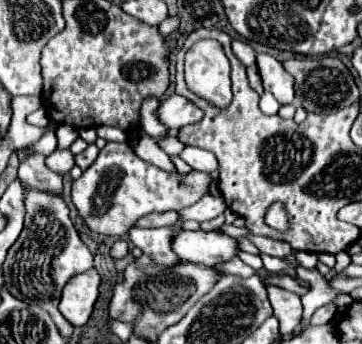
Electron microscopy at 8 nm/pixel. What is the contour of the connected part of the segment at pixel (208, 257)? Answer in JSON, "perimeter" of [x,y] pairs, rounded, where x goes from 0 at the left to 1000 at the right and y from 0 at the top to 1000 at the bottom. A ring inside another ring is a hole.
{"perimeter":[[[494,669],[478,703],[483,738],[494,750],[544,762],[561,773],[594,773],[605,762],[638,756],[660,738],[660,703],[616,674],[566,674],[566,669]]]}

